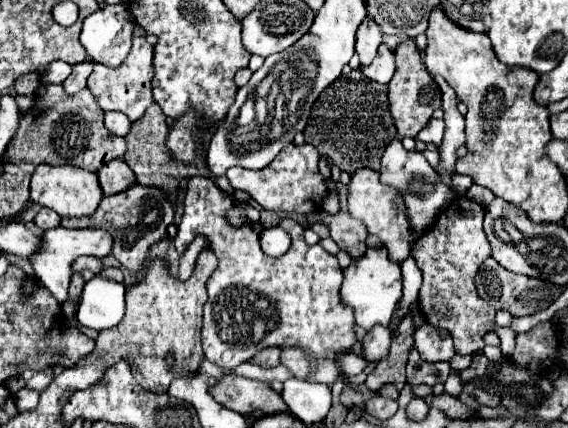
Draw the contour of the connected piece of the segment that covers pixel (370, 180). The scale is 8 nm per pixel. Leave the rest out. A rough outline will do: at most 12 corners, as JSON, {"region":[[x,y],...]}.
{"region":[[377,171],[351,175],[347,209],[383,241],[409,257],[409,219]]}

